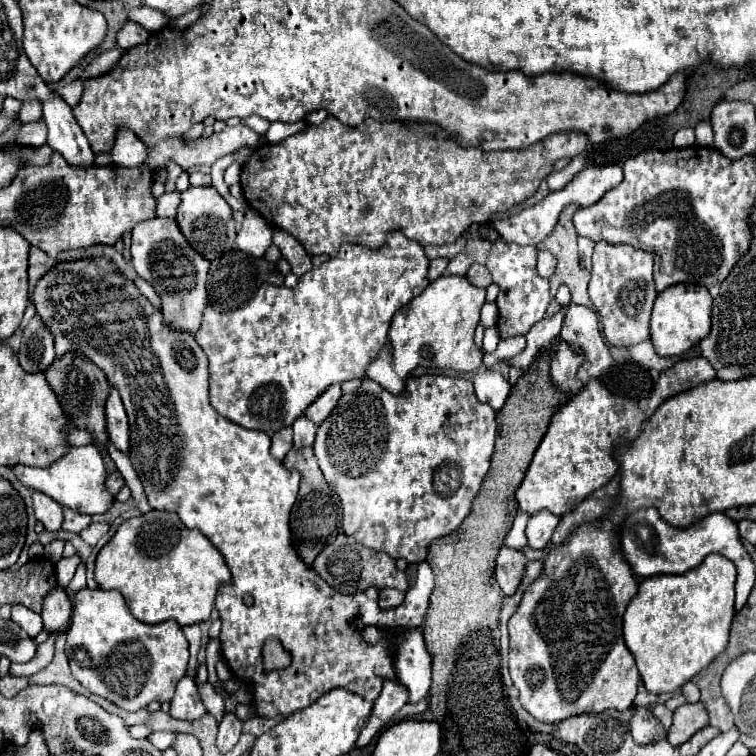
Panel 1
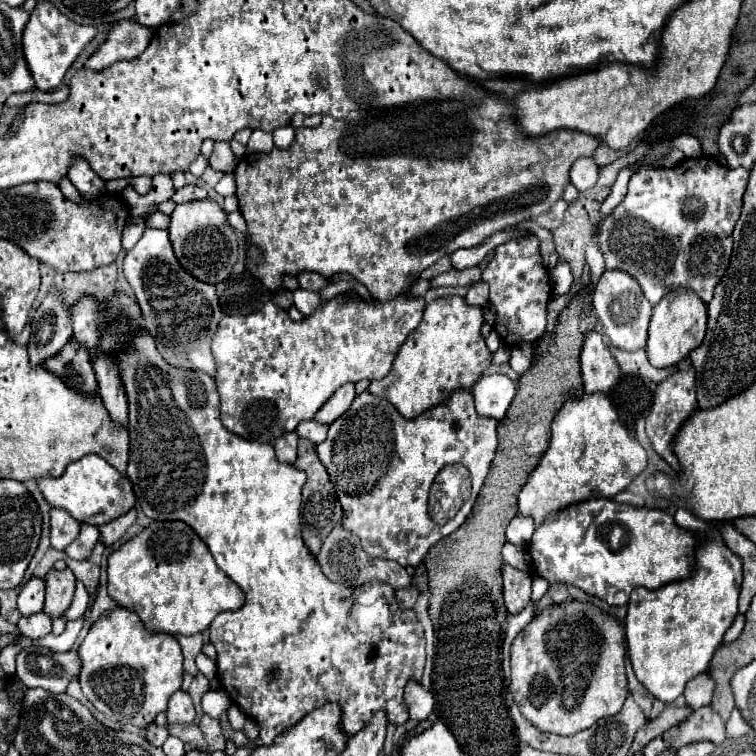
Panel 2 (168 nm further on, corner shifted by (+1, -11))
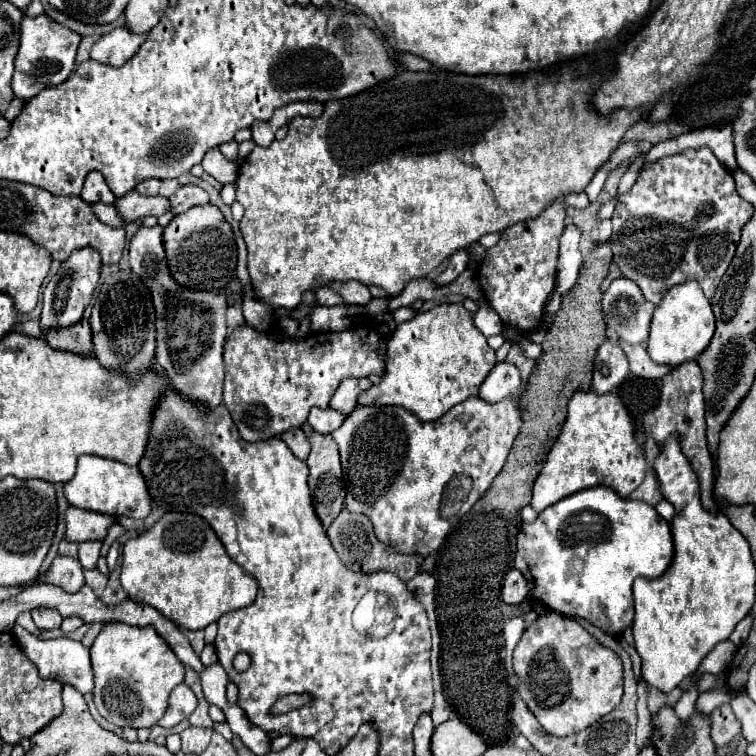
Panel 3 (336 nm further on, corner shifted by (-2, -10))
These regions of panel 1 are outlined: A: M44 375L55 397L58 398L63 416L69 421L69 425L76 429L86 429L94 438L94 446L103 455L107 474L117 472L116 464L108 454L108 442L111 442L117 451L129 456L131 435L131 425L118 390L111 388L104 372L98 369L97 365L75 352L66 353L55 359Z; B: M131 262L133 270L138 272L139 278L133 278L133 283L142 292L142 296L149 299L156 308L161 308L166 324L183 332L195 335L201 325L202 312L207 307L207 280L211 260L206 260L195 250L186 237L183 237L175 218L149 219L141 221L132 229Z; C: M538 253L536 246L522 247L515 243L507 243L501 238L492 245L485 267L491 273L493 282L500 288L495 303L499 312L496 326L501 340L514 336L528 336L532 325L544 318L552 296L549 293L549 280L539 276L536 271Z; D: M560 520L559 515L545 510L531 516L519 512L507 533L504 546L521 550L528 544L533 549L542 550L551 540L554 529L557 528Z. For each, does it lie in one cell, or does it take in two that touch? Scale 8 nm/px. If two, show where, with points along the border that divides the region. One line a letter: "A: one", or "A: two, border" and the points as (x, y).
A: two, border (111, 388), (105, 398), (104, 406), (105, 429), (109, 441)
B: two, border (139, 278), (144, 278), (149, 282), (161, 301), (160, 307)
C: one
D: two, border (530, 516), (524, 530), (527, 543)

